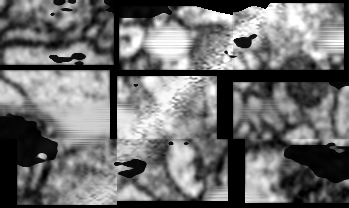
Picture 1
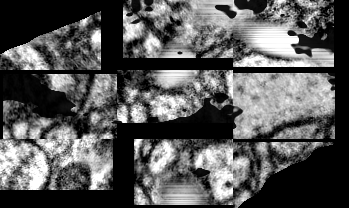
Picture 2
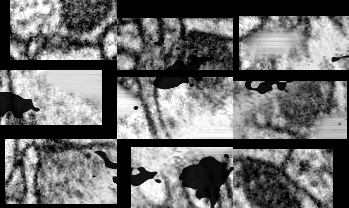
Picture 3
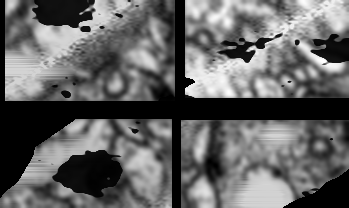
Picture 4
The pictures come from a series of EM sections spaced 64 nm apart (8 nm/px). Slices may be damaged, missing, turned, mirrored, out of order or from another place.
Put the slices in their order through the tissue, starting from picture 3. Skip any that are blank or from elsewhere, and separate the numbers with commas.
3, 1, 4, 2

